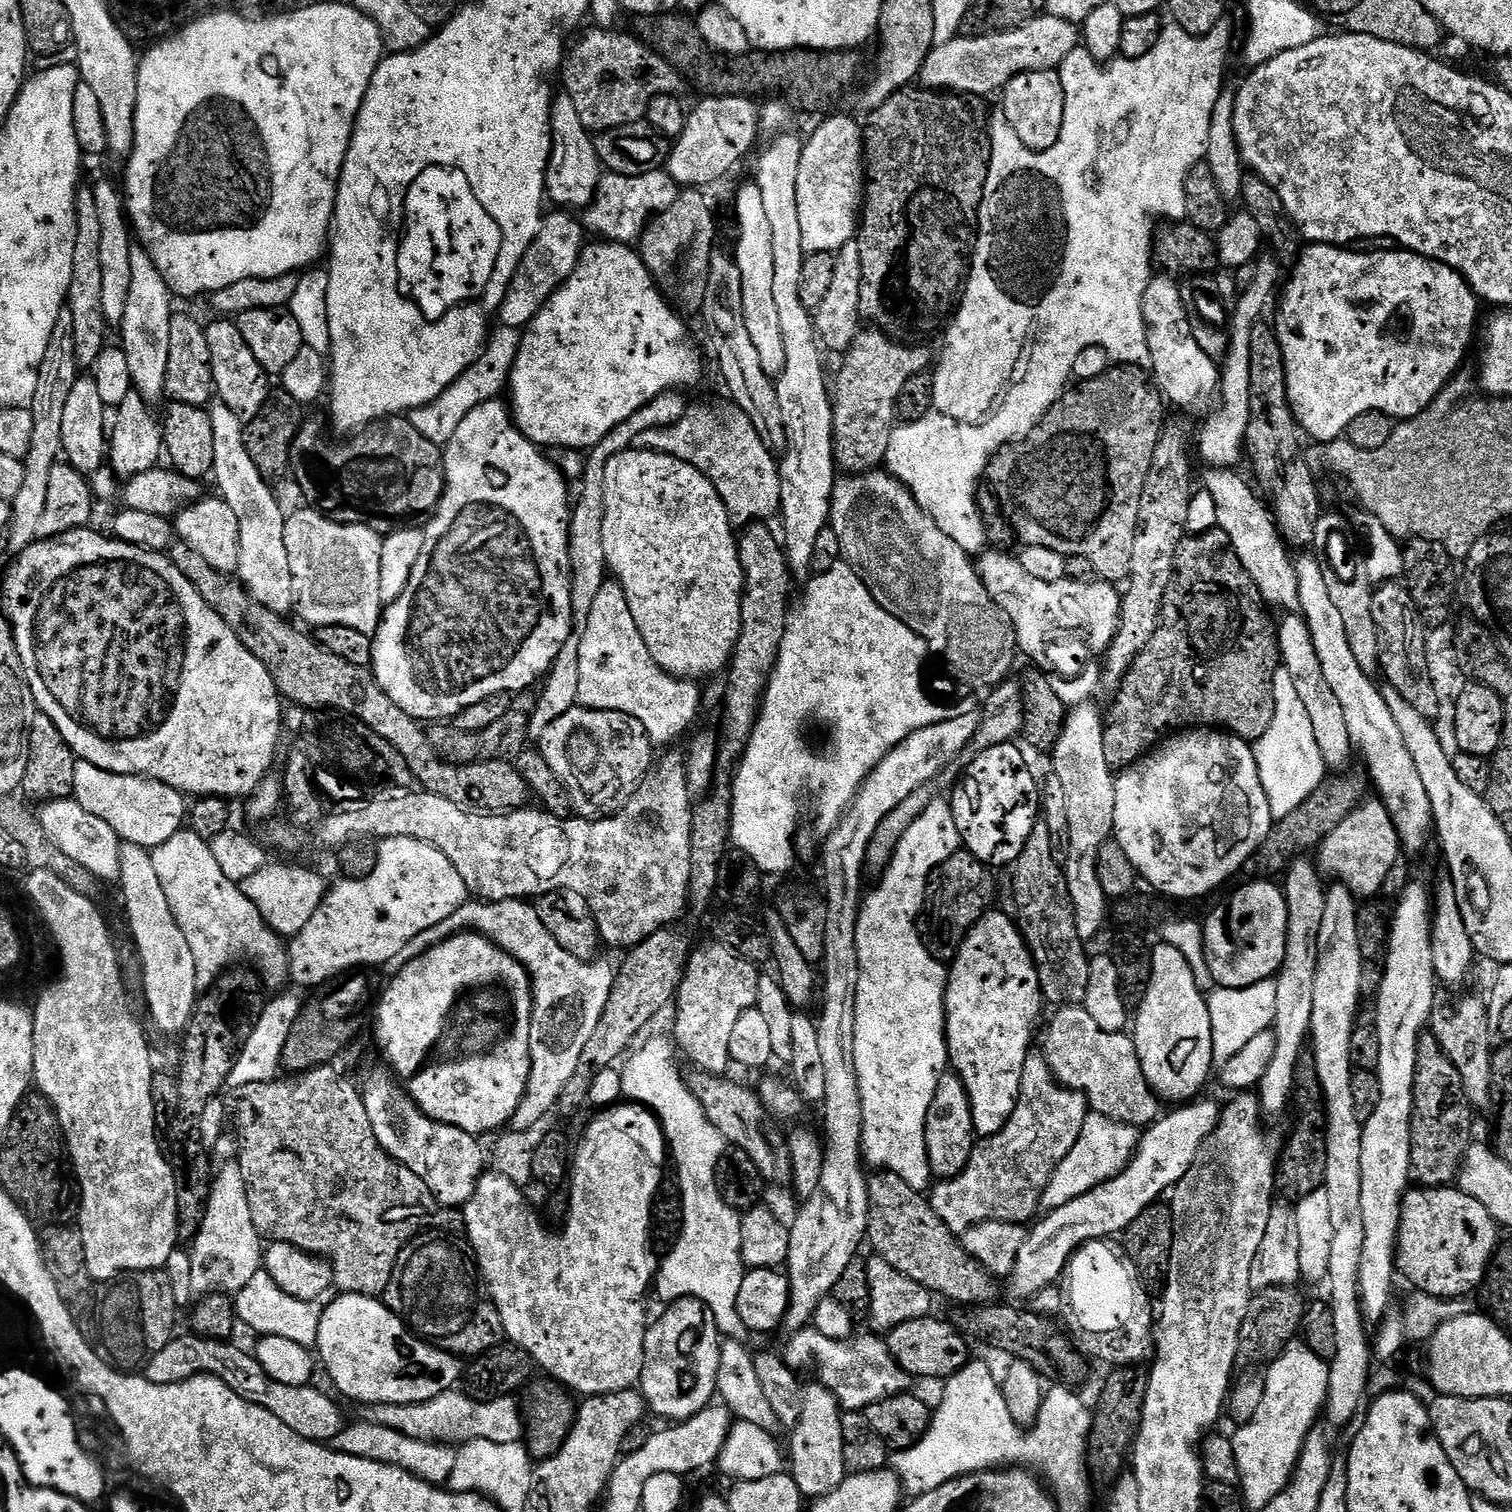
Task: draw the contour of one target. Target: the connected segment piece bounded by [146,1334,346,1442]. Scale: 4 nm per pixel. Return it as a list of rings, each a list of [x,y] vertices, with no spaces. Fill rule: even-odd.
[[[187,1334],[177,1335],[159,1354],[150,1358],[146,1369],[146,1378],[155,1384],[170,1386],[186,1382],[195,1376],[217,1376],[234,1394],[238,1394],[246,1402],[254,1406],[262,1406],[262,1410],[270,1410],[274,1418],[286,1422],[294,1434],[307,1440],[317,1442],[332,1442],[345,1431],[346,1419],[340,1413],[340,1408],[324,1392],[319,1392],[316,1386],[282,1386],[282,1382],[274,1382],[266,1370],[256,1360],[251,1351],[243,1352],[235,1348],[235,1343],[222,1340],[208,1340],[205,1336]]]

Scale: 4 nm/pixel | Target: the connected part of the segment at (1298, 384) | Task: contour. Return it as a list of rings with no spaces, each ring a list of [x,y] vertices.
[[[1309,243],[1301,251],[1292,270],[1292,277],[1289,278],[1288,285],[1286,285],[1286,280],[1278,296],[1280,309],[1276,312],[1274,331],[1284,352],[1289,406],[1292,408],[1296,423],[1305,437],[1313,436],[1314,439],[1320,440],[1319,442],[1339,440],[1347,433],[1350,422],[1354,422],[1354,418],[1358,418],[1358,414],[1366,414],[1367,412],[1385,412],[1387,416],[1400,422],[1410,420],[1422,410],[1426,410],[1426,406],[1430,406],[1434,397],[1448,385],[1449,380],[1460,371],[1465,363],[1464,355],[1467,354],[1468,347],[1472,344],[1472,335],[1476,332],[1476,315],[1479,314],[1479,306],[1481,307],[1481,305],[1478,303],[1476,293],[1464,281],[1464,277],[1450,266],[1407,250],[1369,254],[1349,250],[1344,246]]]

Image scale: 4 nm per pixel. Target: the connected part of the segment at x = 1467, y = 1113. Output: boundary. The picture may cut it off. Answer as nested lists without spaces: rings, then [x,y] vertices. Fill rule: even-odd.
[[[1421,1035],[1416,1047],[1416,1077],[1414,1078],[1414,1090],[1412,1091],[1412,1141],[1410,1142],[1410,1162],[1412,1163],[1410,1176],[1419,1187],[1447,1188],[1457,1179],[1460,1171],[1460,1163],[1463,1162],[1464,1156],[1468,1153],[1468,1145],[1473,1143],[1474,1140],[1474,1136],[1472,1136],[1472,1115],[1474,1115],[1474,1109],[1464,1096],[1462,1076],[1460,1076],[1458,1070],[1455,1068],[1454,1062],[1443,1052],[1442,1046],[1439,1045],[1439,1042],[1437,1042],[1433,1035]]]

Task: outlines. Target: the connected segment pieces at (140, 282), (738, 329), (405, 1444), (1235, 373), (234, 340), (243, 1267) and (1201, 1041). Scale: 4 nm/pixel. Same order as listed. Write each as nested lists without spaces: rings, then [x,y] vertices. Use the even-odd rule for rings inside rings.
[[[134,246],[130,250],[130,298],[126,302],[124,320],[118,325],[118,332],[120,332],[118,344],[126,354],[126,362],[129,363],[133,391],[152,408],[157,407],[156,404],[160,400],[163,401],[166,396],[165,378],[170,358],[170,322],[174,315],[172,303],[174,303],[172,291],[166,286],[162,274],[158,274],[158,268],[154,266],[148,251],[142,247]]]
[[[720,250],[713,251],[703,316],[712,352],[716,355],[716,364],[720,367],[720,376],[732,395],[731,403],[741,408],[747,418],[750,418],[766,450],[773,454],[783,454],[788,448],[788,439],[782,406],[778,406],[773,377],[762,370],[761,356],[757,353],[757,346],[754,346],[754,338],[750,338],[750,333],[746,330],[746,314],[742,314],[742,274],[738,274],[735,259],[729,253],[727,256]]]
[[[349,1423],[343,1433],[344,1444],[340,1444],[338,1448],[342,1454],[350,1454],[354,1458],[366,1458],[401,1468],[433,1486],[447,1485],[456,1461],[457,1449],[455,1447],[447,1444],[433,1444],[431,1440],[410,1438],[406,1434],[398,1434],[398,1430],[390,1430],[386,1426],[355,1423]]]
[[[1270,254],[1261,255],[1255,261],[1253,270],[1254,270],[1254,274],[1253,274],[1250,282],[1247,284],[1247,286],[1244,290],[1244,293],[1241,294],[1241,296],[1236,304],[1236,310],[1234,308],[1230,314],[1228,352],[1227,352],[1227,354],[1224,355],[1224,358],[1222,361],[1222,367],[1220,368],[1220,387],[1218,389],[1218,404],[1219,404],[1219,400],[1220,400],[1221,408],[1217,410],[1216,416],[1210,417],[1209,420],[1205,422],[1204,429],[1202,429],[1200,432],[1200,456],[1202,459],[1205,460],[1206,463],[1212,464],[1212,465],[1208,465],[1208,466],[1211,466],[1213,469],[1217,469],[1217,468],[1231,469],[1233,466],[1236,466],[1236,463],[1239,462],[1240,456],[1241,456],[1241,460],[1242,460],[1242,453],[1245,451],[1245,440],[1247,438],[1247,424],[1250,422],[1250,414],[1251,414],[1251,410],[1250,410],[1250,400],[1251,400],[1251,396],[1250,396],[1250,349],[1252,347],[1252,332],[1253,332],[1253,328],[1255,328],[1257,325],[1259,325],[1259,322],[1262,320],[1260,318],[1261,318],[1264,310],[1267,308],[1271,298],[1273,301],[1273,298],[1275,297],[1275,294],[1277,291],[1277,288],[1279,287],[1279,284],[1281,283],[1280,271],[1282,271],[1282,266],[1281,266],[1280,262],[1278,260],[1276,260],[1276,258],[1273,255],[1270,255]]]
[[[216,318],[205,327],[206,346],[210,346],[210,358],[212,359],[212,386],[219,403],[230,406],[234,414],[245,422],[253,420],[262,410],[262,406],[268,400],[270,387],[268,388],[269,373],[254,358],[250,346],[242,339],[242,330],[238,330],[235,319]]]
[[[232,1162],[213,1177],[207,1210],[199,1233],[190,1246],[194,1295],[234,1296],[262,1270],[264,1240],[250,1213],[248,1191],[239,1163]]]
[[[1157,943],[1157,948],[1152,952],[1152,973],[1148,976],[1148,989],[1143,989],[1142,999],[1140,1001],[1139,1008],[1135,1009],[1134,1012],[1134,1026],[1136,1022],[1136,1032],[1131,1033],[1133,1042],[1136,1043],[1138,1060],[1141,1062],[1142,1072],[1145,1074],[1146,1082],[1150,1088],[1156,1093],[1161,1101],[1167,1102],[1167,1100],[1176,1100],[1172,1102],[1192,1102],[1201,1095],[1200,1092],[1204,1088],[1204,1083],[1208,1080],[1208,1075],[1211,1074],[1212,1068],[1214,1072],[1214,1061],[1212,1057],[1212,1051],[1214,1050],[1214,1042],[1211,1040],[1211,1020],[1210,1010],[1208,1009],[1208,1001],[1205,993],[1200,993],[1200,984],[1198,981],[1198,973],[1195,972],[1186,960],[1182,956],[1182,952],[1175,949],[1174,946],[1166,943]]]

